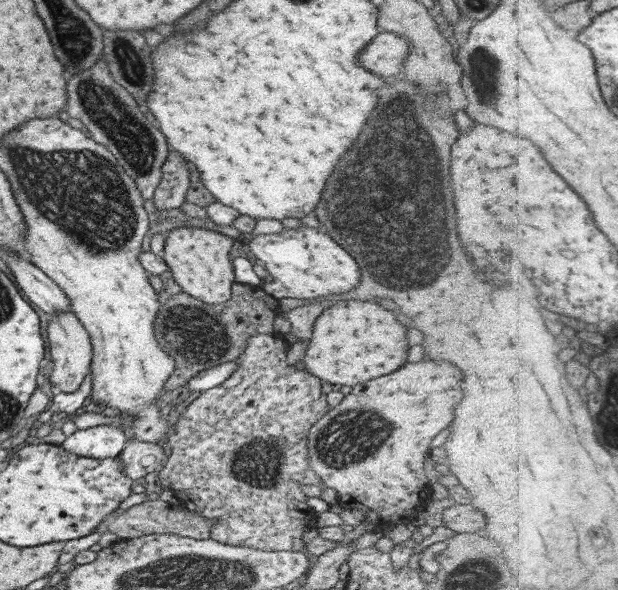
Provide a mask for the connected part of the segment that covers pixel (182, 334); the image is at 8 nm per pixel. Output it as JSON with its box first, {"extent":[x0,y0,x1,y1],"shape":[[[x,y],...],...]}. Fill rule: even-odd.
{"extent":[154,282,279,391],"shape":[[[236,282],[232,285],[232,293],[236,293],[238,296],[230,297],[222,307],[206,304],[182,291],[172,294],[159,306],[154,316],[154,337],[156,337],[161,351],[167,353],[174,362],[174,369],[163,383],[161,391],[172,391],[176,387],[184,385],[186,381],[194,377],[199,371],[204,371],[204,369],[214,367],[220,363],[235,361],[238,355],[242,353],[243,347],[246,347],[248,336],[274,333],[272,321],[279,312],[276,298],[262,291],[260,287],[238,285]]]}

